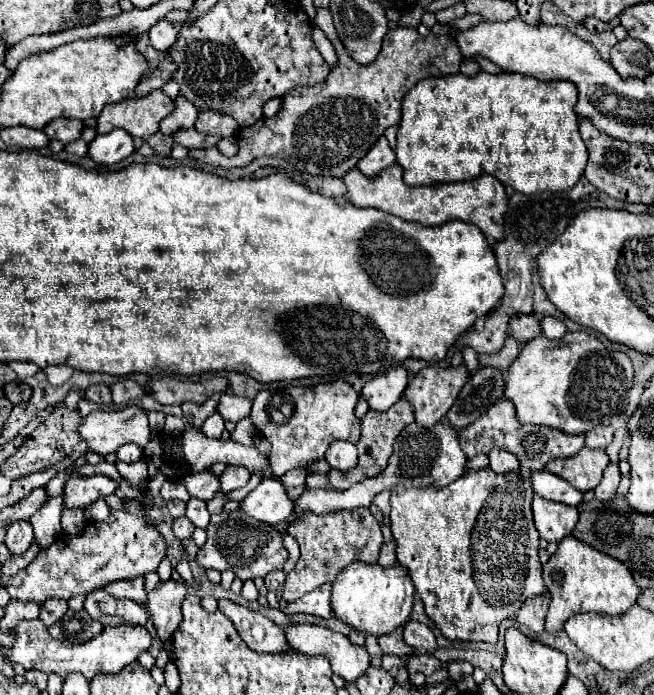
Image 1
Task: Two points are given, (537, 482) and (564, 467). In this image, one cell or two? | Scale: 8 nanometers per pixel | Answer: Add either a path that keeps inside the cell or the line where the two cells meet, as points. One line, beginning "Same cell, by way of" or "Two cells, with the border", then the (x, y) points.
Two cells, with the border (545, 469), (569, 482), (574, 488), (577, 488), (577, 491), (584, 493)

